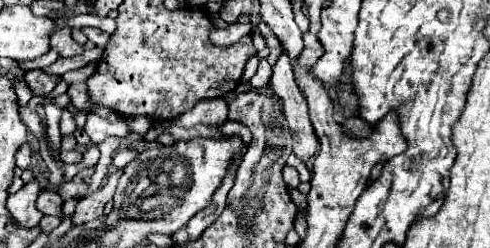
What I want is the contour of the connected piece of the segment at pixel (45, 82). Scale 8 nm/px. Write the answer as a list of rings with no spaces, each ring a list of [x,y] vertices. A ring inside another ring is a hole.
[[[35,69],[35,71],[27,71],[23,75],[23,79],[29,85],[29,89],[33,91],[33,95],[41,97],[41,95],[49,95],[55,89],[55,85],[59,83],[61,77],[51,77],[51,75],[45,75],[43,71]]]

